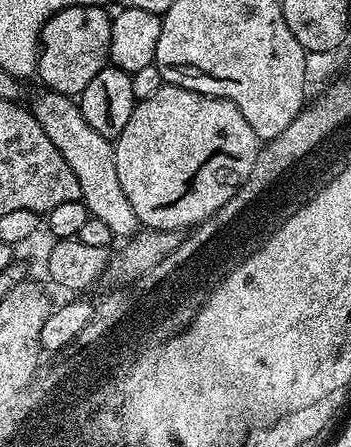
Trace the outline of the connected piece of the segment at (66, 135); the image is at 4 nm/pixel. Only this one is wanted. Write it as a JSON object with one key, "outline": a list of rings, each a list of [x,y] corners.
{"outline":[[[41,91],[31,104],[33,118],[47,131],[47,139],[55,143],[59,155],[67,159],[67,167],[75,171],[75,179],[79,179],[81,200],[89,209],[89,216],[102,220],[111,227],[114,238],[128,239],[138,232],[139,222],[135,211],[131,211],[131,203],[127,203],[127,195],[123,195],[123,187],[119,187],[119,174],[115,171],[115,151],[110,138],[99,135],[83,119],[80,104],[74,98],[62,93]]]}

